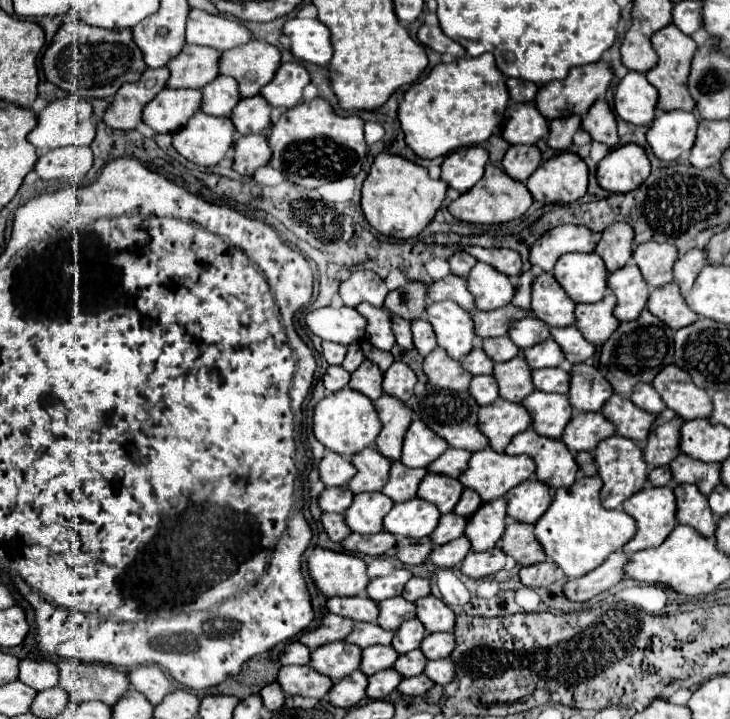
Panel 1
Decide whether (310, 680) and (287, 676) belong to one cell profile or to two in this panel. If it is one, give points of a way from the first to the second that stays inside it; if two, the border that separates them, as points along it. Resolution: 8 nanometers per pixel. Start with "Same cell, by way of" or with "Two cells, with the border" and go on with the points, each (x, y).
Same cell, by way of (299, 679)

